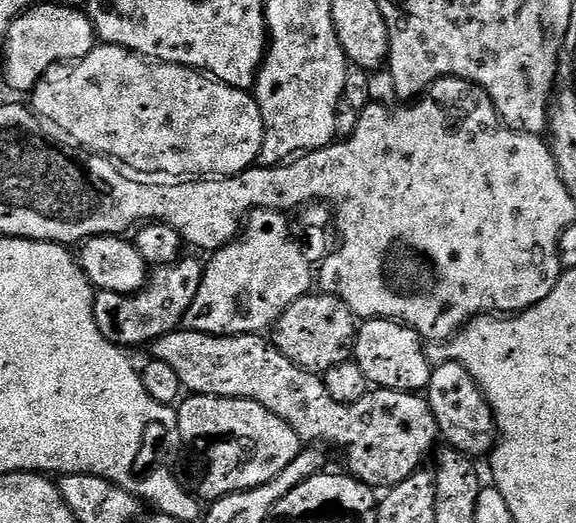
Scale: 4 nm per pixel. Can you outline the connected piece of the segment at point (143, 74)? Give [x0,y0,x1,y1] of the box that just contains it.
[33,43,266,178]

